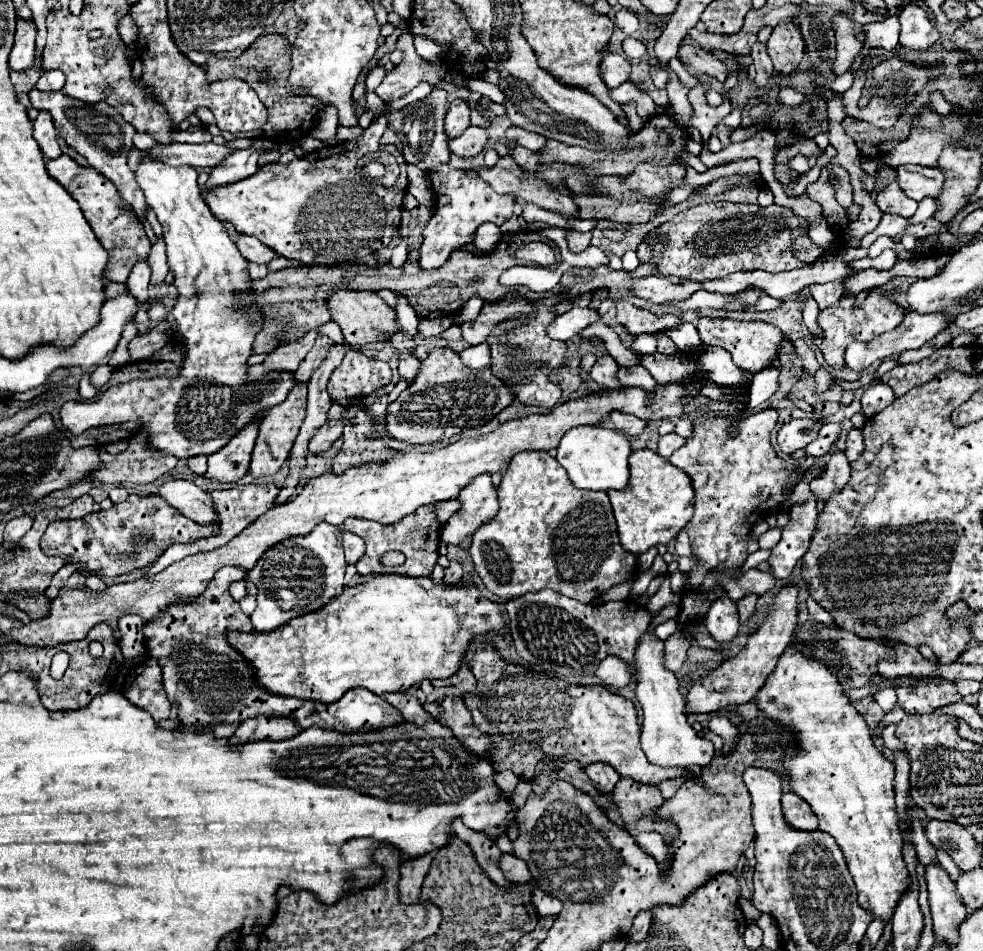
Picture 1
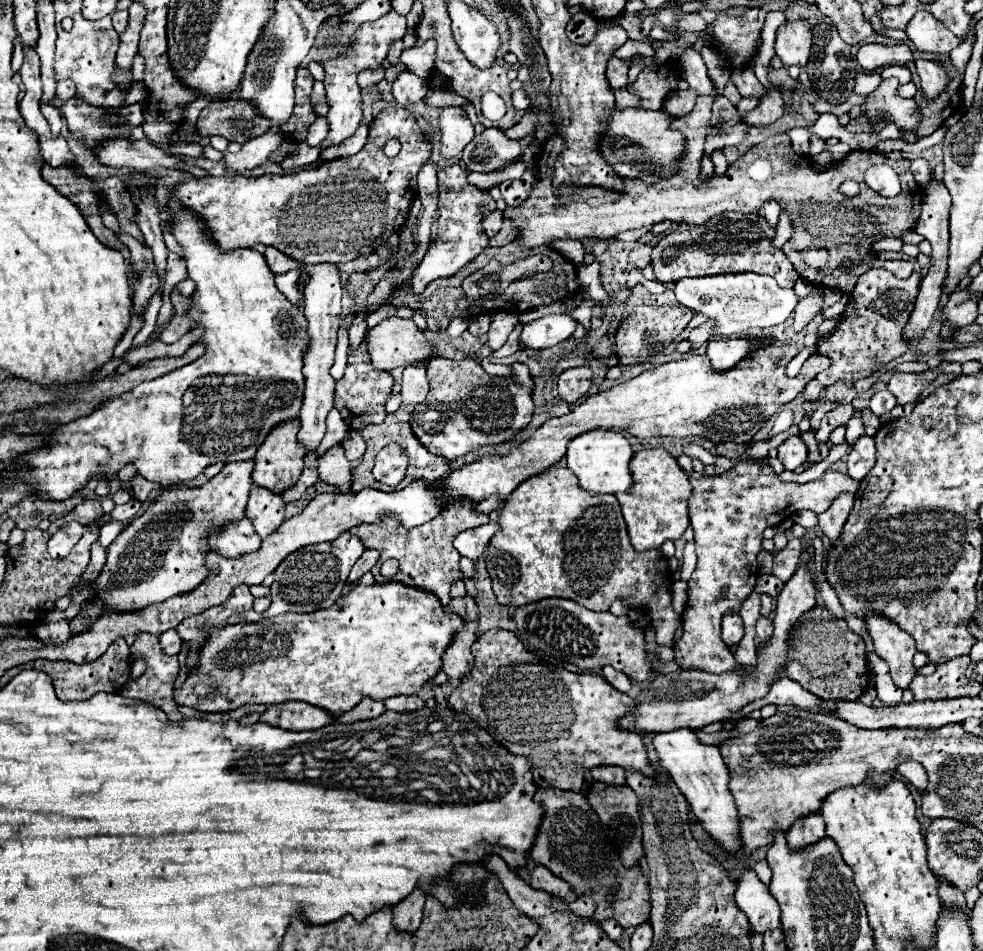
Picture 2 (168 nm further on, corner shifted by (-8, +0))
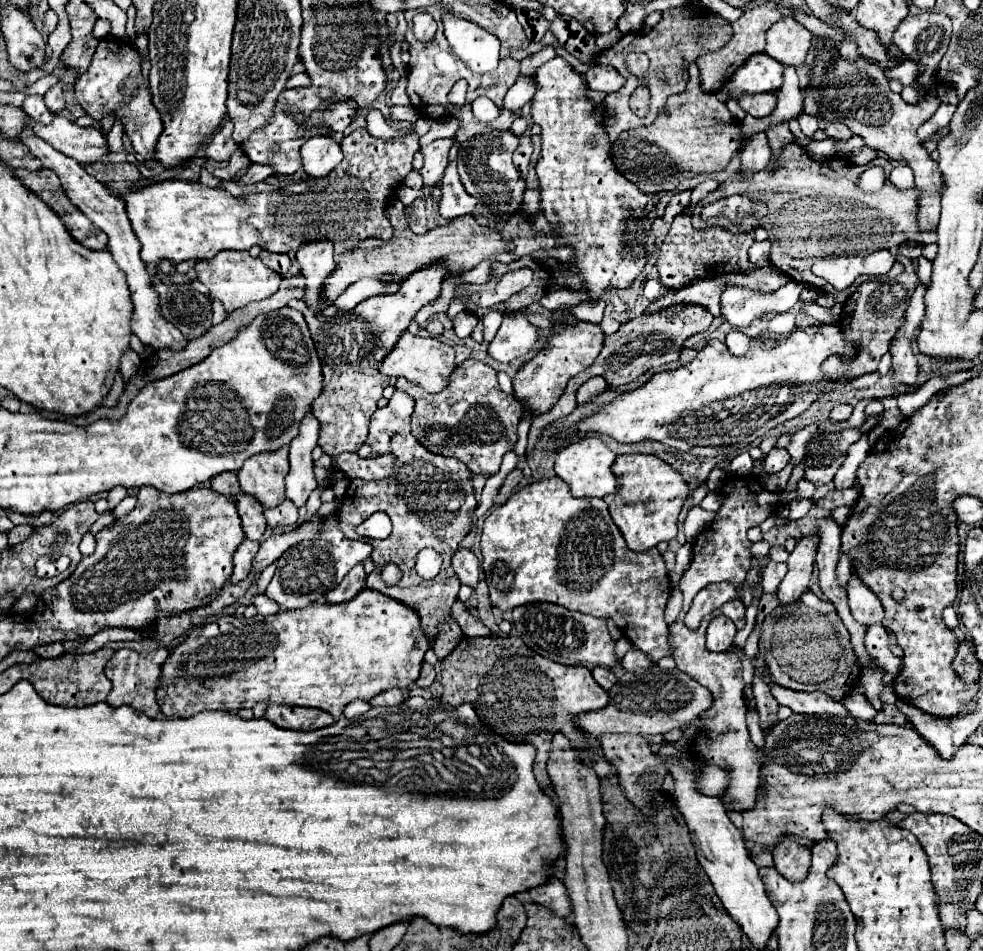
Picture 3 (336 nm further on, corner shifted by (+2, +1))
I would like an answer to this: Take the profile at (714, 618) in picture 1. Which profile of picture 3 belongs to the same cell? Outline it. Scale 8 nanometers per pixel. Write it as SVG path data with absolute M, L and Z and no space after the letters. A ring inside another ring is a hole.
M724 615L714 617L710 621L710 625L708 625L706 649L708 651L714 651L714 653L728 651L732 647L734 635L736 635L736 627L734 627L734 623L728 617L724 617Z

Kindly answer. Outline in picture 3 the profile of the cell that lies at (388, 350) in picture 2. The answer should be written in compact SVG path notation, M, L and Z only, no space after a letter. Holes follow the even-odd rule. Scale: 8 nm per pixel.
M406 331L400 337L400 343L396 343L392 353L388 355L388 359L384 359L380 373L388 375L388 377L404 377L410 383L424 387L424 391L428 391L428 393L440 393L442 389L446 389L454 369L456 369L456 363L454 363L452 345L442 343L436 337L418 337L418 335L412 335Z

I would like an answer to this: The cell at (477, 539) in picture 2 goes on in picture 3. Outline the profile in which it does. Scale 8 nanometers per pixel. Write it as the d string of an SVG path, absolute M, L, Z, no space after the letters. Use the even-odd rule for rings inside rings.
M458 549L458 553L454 555L454 571L458 575L458 579L476 589L476 583L478 583L478 559L474 553L470 553L468 549Z

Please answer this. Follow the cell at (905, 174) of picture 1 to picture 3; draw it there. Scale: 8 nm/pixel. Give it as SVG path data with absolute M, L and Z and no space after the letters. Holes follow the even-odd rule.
M896 165L888 179L890 179L890 183L894 183L896 189L910 189L910 187L914 187L912 171L908 171L908 167L904 167L904 165Z

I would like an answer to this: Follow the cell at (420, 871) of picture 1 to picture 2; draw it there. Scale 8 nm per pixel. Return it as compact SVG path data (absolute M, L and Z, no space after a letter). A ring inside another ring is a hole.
M414 888L414 892L410 896L406 896L402 902L398 902L392 912L394 912L394 926L398 930L418 930L420 922L422 922L422 908L424 908L424 900L426 894L422 892L422 888Z

